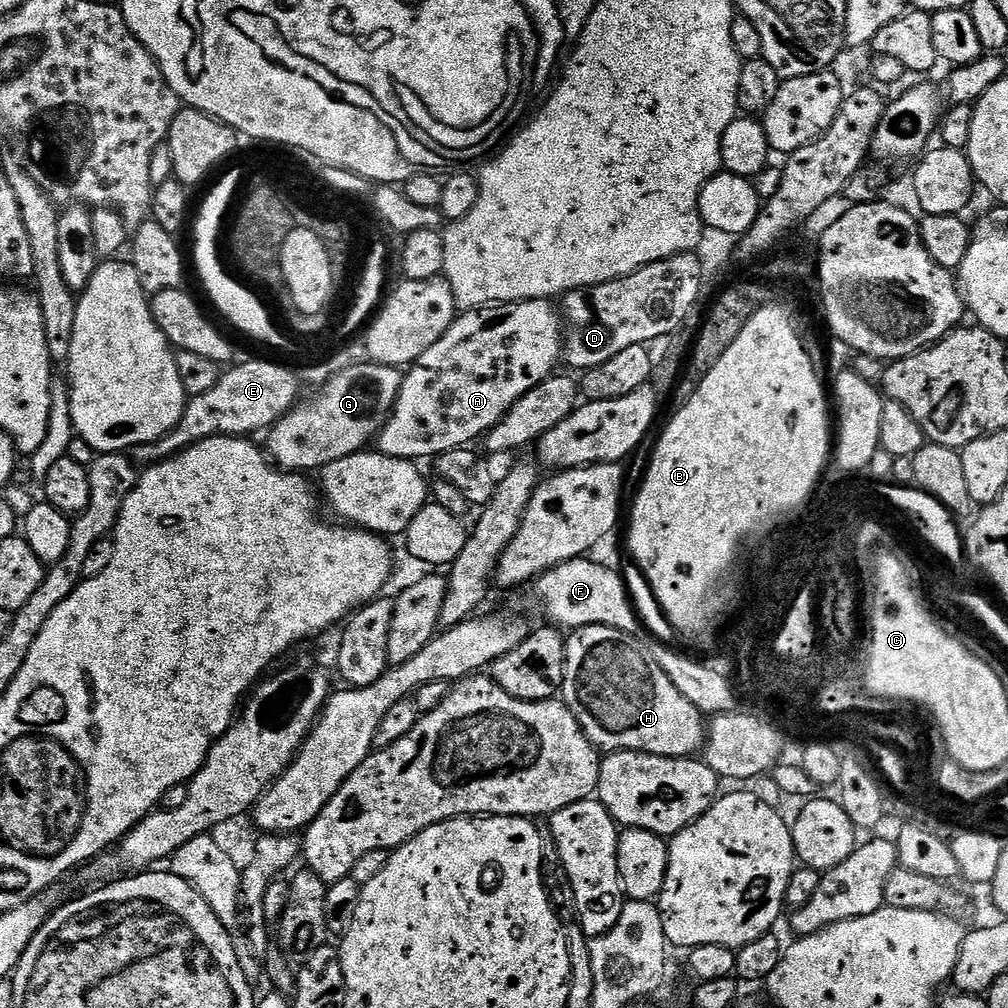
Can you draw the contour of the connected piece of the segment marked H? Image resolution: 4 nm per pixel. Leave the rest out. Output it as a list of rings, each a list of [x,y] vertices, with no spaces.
[[[595,624],[569,636],[562,699],[597,750],[692,758],[703,749],[705,717],[678,694],[639,635]]]

